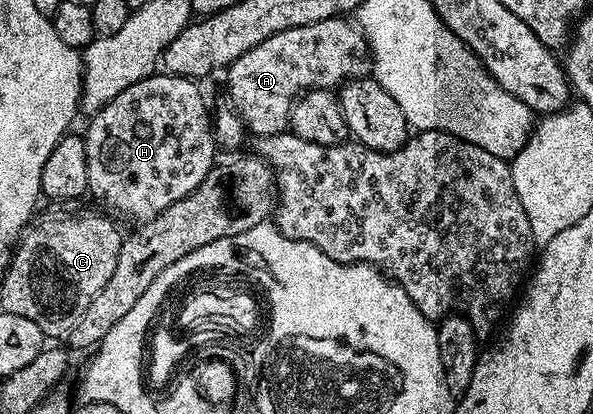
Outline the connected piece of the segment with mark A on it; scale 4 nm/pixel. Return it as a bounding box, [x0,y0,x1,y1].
[226,17,373,135]

